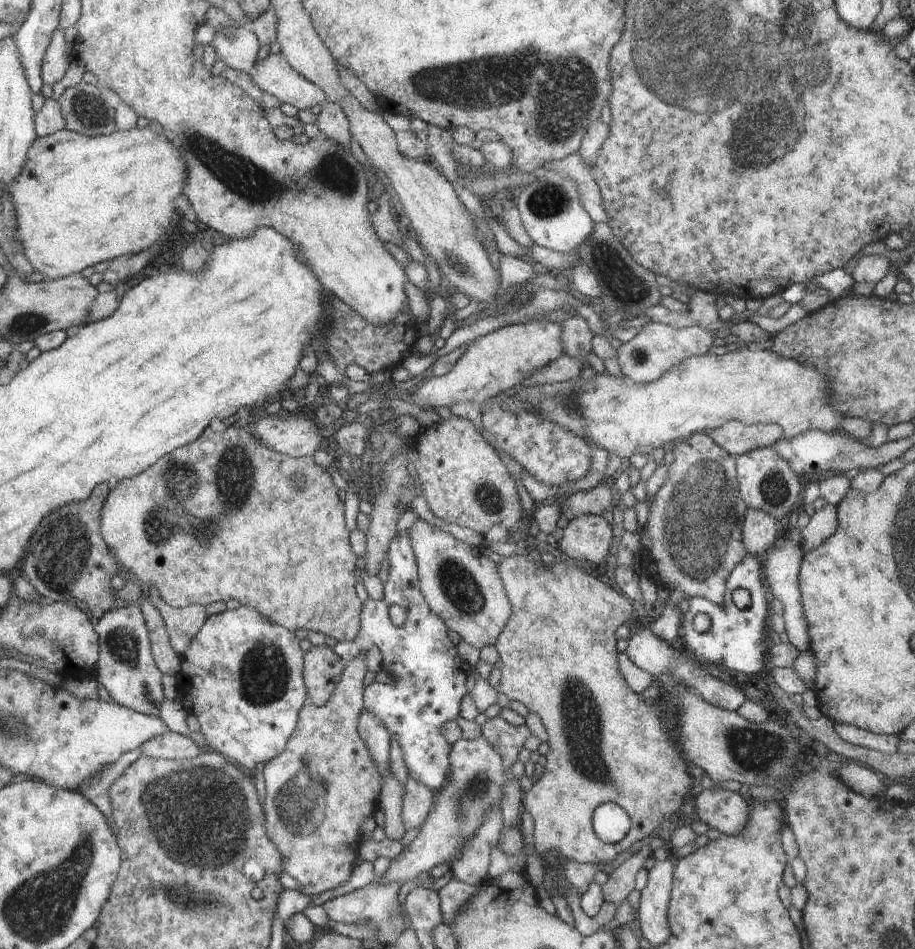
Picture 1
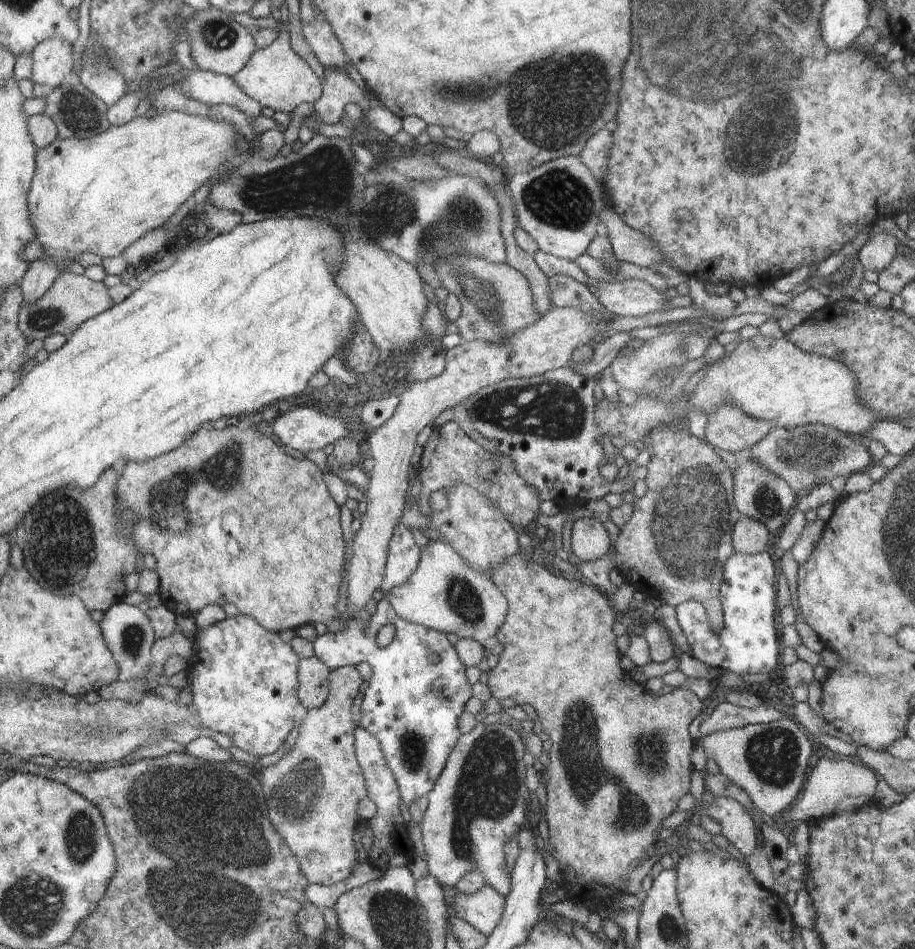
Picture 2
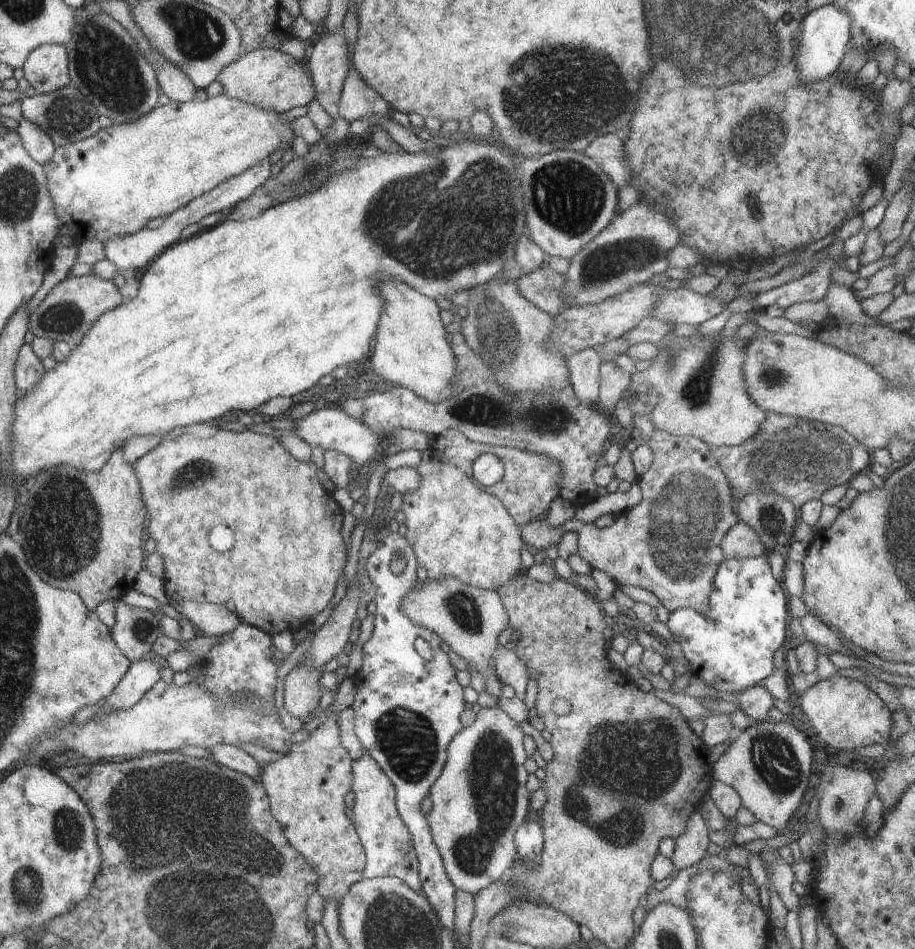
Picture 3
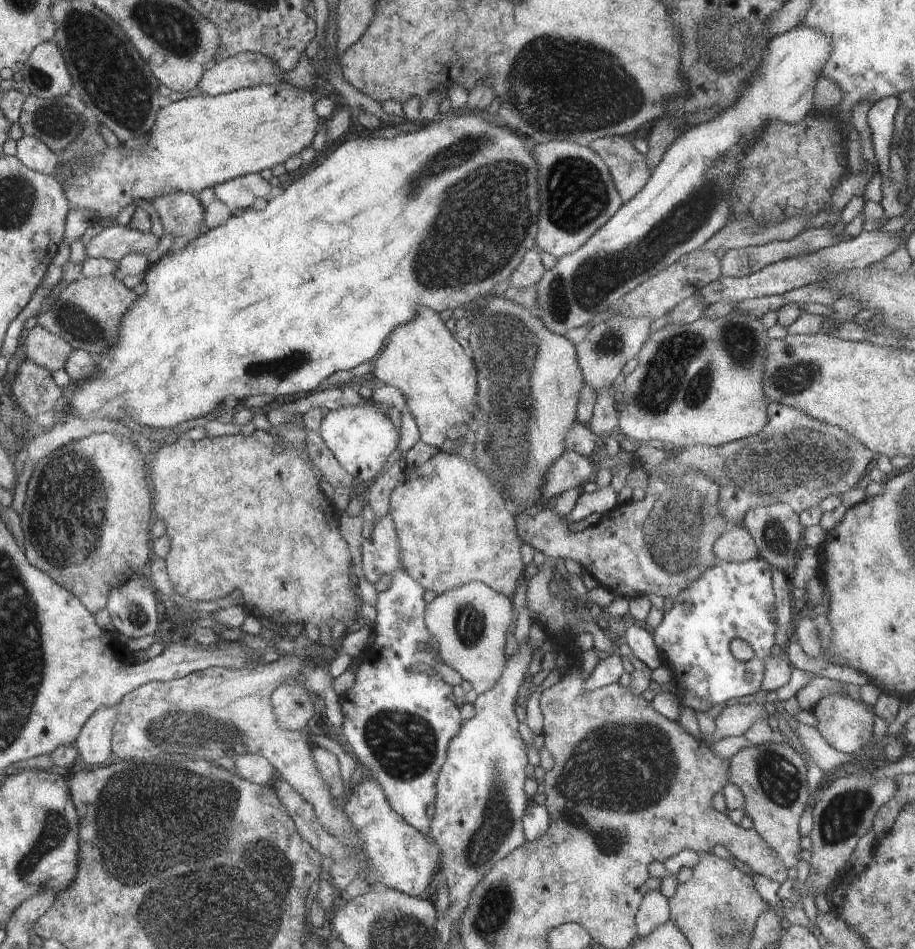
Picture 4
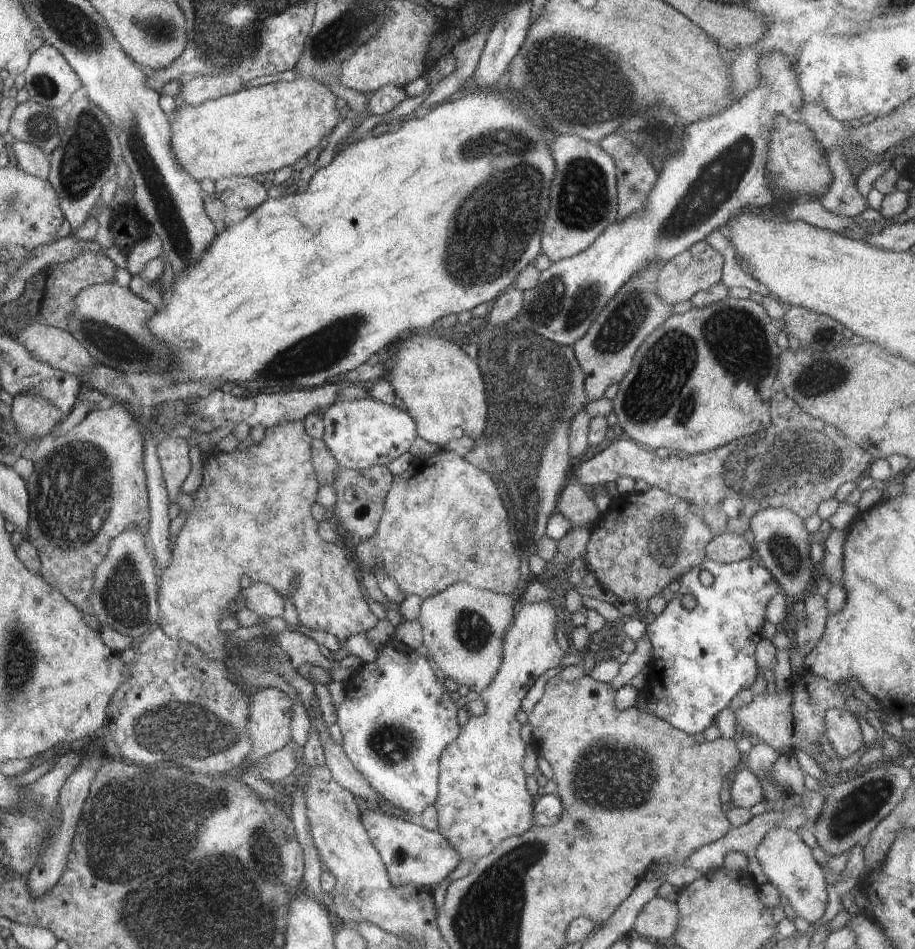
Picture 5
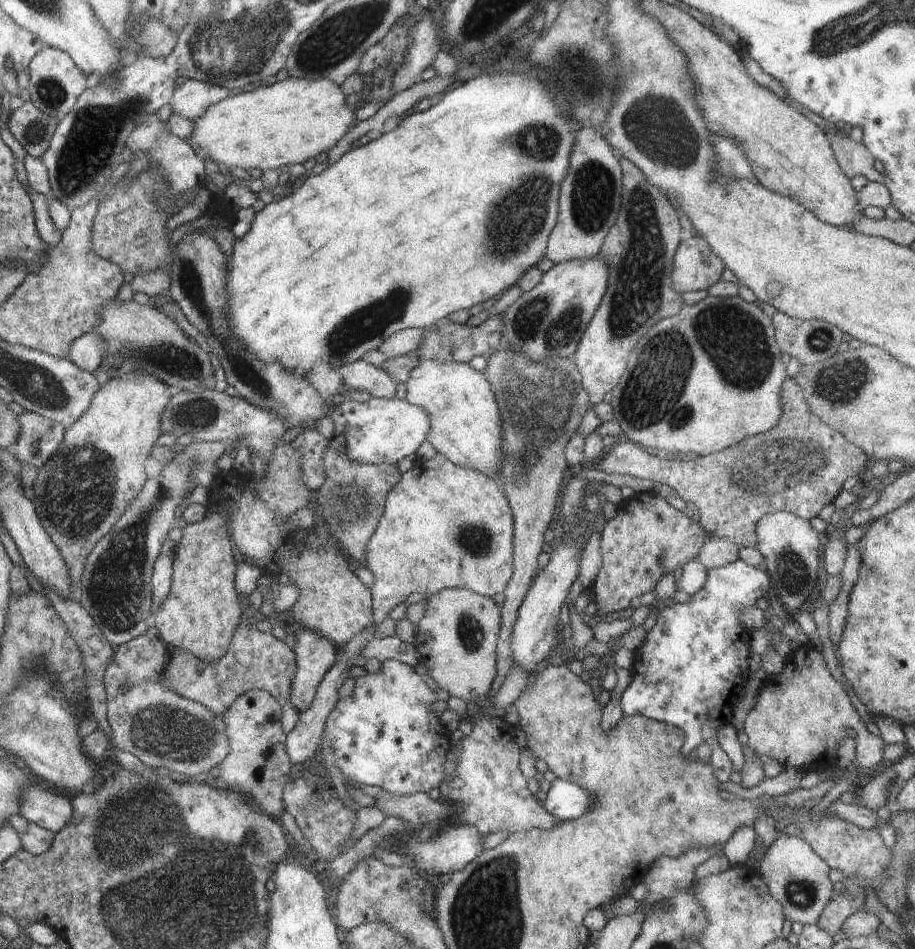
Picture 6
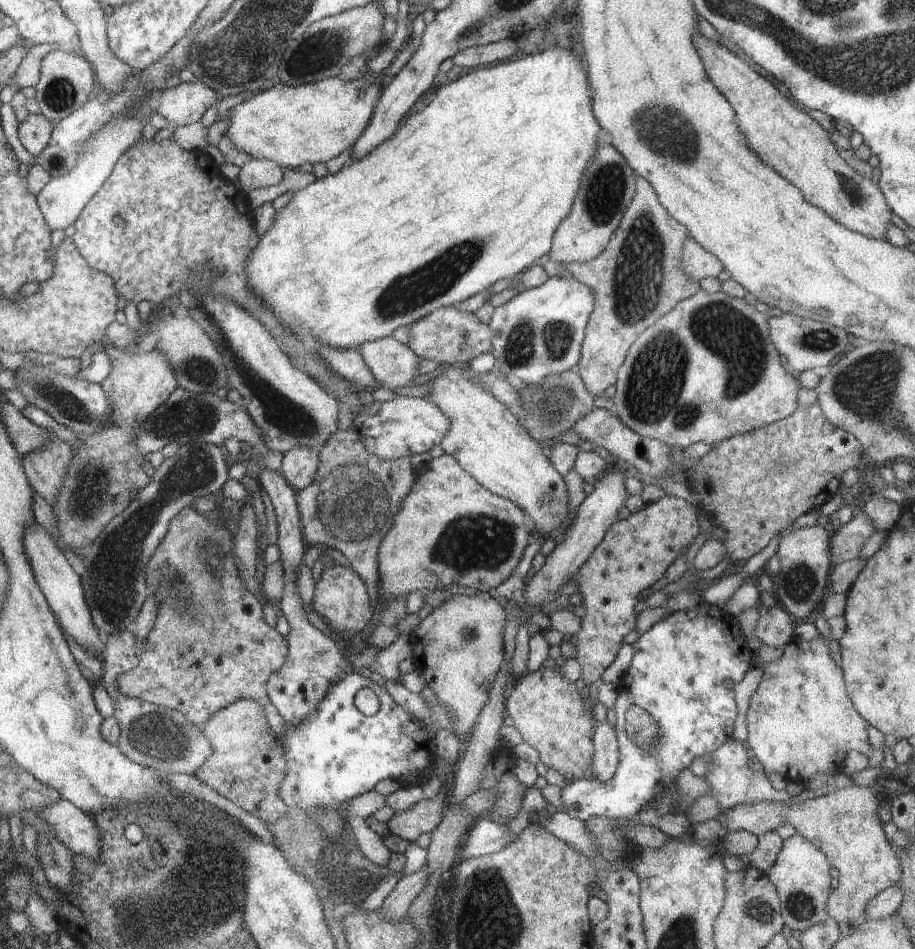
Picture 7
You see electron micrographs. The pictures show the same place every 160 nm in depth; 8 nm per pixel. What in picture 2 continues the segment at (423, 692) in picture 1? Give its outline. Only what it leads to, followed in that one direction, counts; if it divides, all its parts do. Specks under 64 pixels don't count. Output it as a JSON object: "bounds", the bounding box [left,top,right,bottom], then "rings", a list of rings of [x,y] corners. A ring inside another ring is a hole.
{"bounds":[312,523,473,808],"rings":[[[398,523],[393,532],[387,552],[384,578],[381,582],[384,598],[378,602],[377,610],[368,620],[368,625],[364,626],[360,618],[350,618],[349,621],[345,622],[344,630],[328,631],[326,634],[318,636],[312,644],[315,655],[331,671],[363,660],[369,662],[373,675],[369,687],[364,692],[358,726],[368,730],[373,737],[378,739],[382,752],[385,754],[386,762],[396,779],[401,800],[409,808],[411,802],[424,797],[434,788],[438,777],[442,774],[448,755],[456,746],[458,737],[462,734],[458,728],[458,721],[462,718],[466,702],[472,698],[473,692],[471,684],[466,679],[465,666],[458,658],[454,645],[446,639],[446,635],[436,629],[400,618],[387,599],[393,588],[401,587],[408,582],[410,575],[418,566],[421,555],[421,542],[414,530],[406,527],[403,523]],[[386,624],[392,624],[395,628],[393,641],[388,646],[379,648],[376,643],[376,635],[378,630]],[[430,654],[439,656],[438,662],[432,663],[428,659]]]}

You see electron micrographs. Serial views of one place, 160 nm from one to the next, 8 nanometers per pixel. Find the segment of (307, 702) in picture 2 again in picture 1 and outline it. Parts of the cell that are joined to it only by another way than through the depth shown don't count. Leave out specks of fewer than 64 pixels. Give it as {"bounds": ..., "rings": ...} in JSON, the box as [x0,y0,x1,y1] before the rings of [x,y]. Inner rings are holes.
{"bounds":[303,644,345,706],"rings":[[[326,644],[305,652],[303,661],[303,679],[309,701],[322,706],[342,678],[345,661]]]}

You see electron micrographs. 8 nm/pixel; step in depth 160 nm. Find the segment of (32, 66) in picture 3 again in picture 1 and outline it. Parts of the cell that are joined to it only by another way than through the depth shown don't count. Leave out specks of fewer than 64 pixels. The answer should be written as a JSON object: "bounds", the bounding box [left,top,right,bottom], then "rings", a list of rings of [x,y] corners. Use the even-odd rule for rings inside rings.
{"bounds":[41,28,68,85],"rings":[[[58,28],[53,32],[50,44],[47,46],[41,66],[41,77],[46,84],[53,85],[62,80],[68,70],[68,54],[64,41],[64,30]]]}

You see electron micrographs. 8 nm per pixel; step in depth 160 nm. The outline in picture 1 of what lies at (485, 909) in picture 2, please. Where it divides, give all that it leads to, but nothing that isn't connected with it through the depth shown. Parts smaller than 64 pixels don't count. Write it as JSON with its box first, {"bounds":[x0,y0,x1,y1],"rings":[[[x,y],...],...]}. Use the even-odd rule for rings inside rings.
{"bounds":[437,878,477,925],"rings":[[[452,878],[444,887],[437,891],[440,899],[440,908],[443,912],[443,922],[449,925],[462,909],[467,905],[468,899],[473,897],[477,886],[466,884],[456,878]]]}

